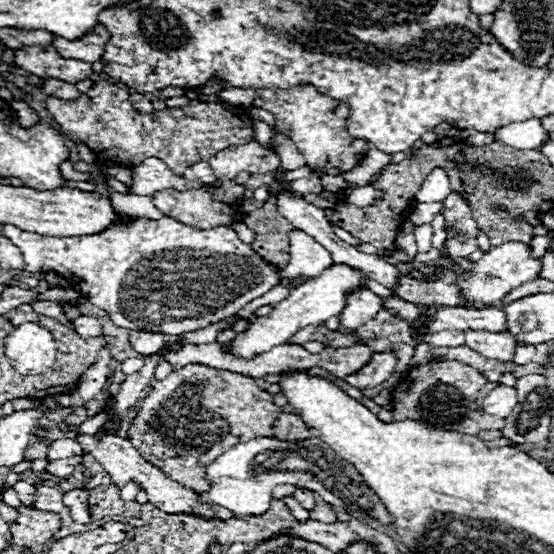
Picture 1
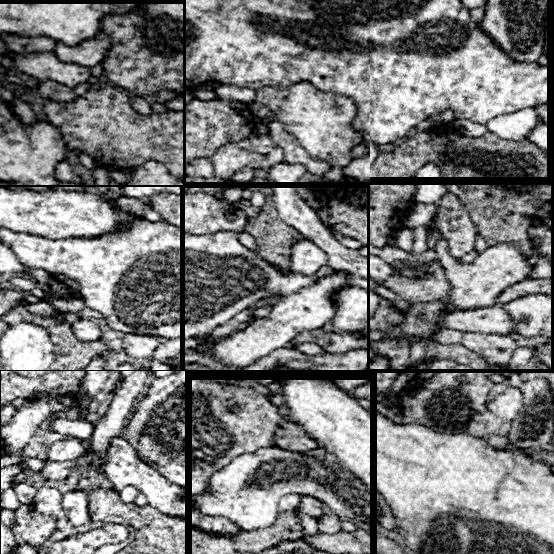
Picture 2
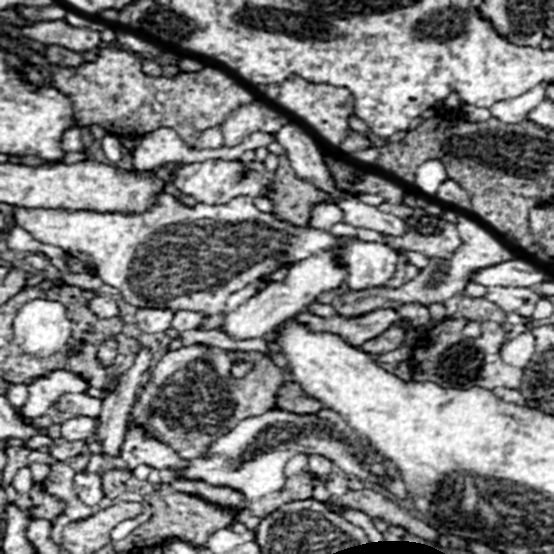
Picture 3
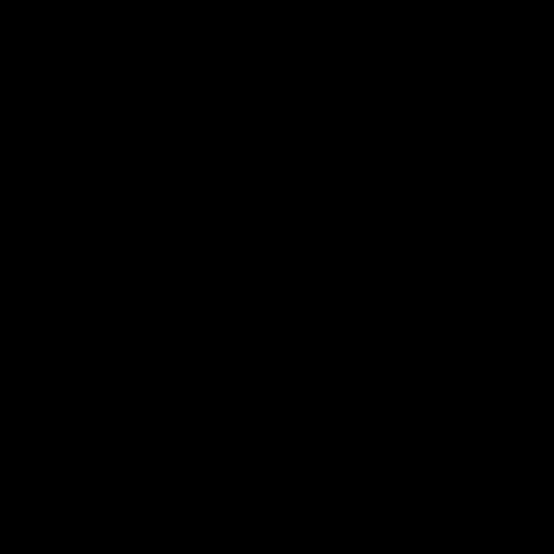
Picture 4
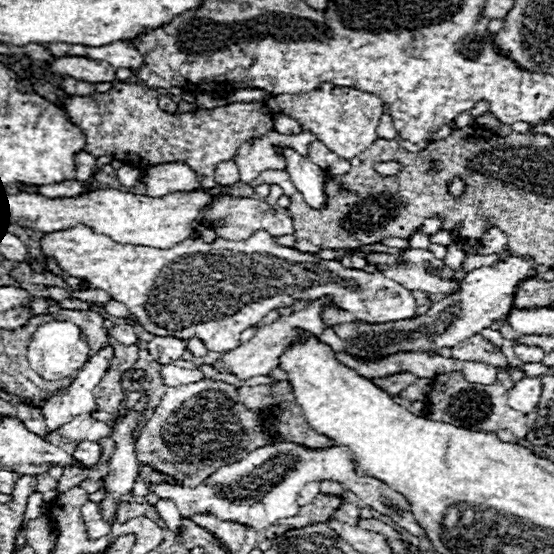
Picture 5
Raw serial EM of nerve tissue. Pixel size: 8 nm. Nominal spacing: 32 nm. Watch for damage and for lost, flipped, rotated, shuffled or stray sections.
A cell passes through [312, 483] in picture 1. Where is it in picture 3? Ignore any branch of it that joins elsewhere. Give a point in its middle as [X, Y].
[253, 457]

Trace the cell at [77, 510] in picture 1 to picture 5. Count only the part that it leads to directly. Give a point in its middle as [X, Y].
[90, 514]

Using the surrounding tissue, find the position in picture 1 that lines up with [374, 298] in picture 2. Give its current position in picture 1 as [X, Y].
[377, 299]

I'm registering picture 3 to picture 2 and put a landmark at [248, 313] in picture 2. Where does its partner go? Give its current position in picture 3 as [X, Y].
[263, 279]

